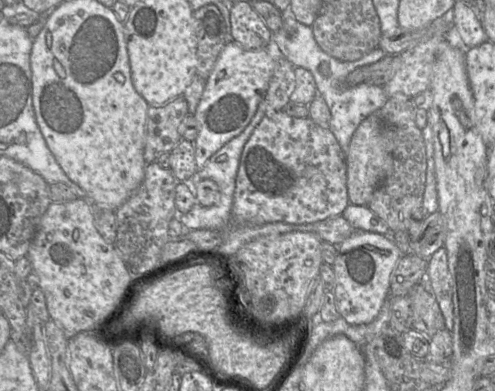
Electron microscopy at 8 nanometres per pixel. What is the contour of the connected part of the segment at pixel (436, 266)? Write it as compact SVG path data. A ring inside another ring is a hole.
M444 247L428 259L425 279L429 283L445 322L445 329L453 329L453 304L451 276Z

